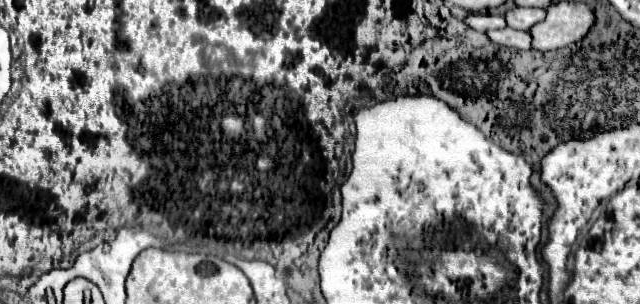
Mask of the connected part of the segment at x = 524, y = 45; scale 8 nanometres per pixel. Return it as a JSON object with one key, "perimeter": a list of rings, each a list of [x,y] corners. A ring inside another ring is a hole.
{"perimeter":[[[503,28],[503,30],[489,30],[487,36],[495,44],[503,44],[503,46],[517,48],[517,50],[531,50],[531,36],[529,36],[529,32]]]}

